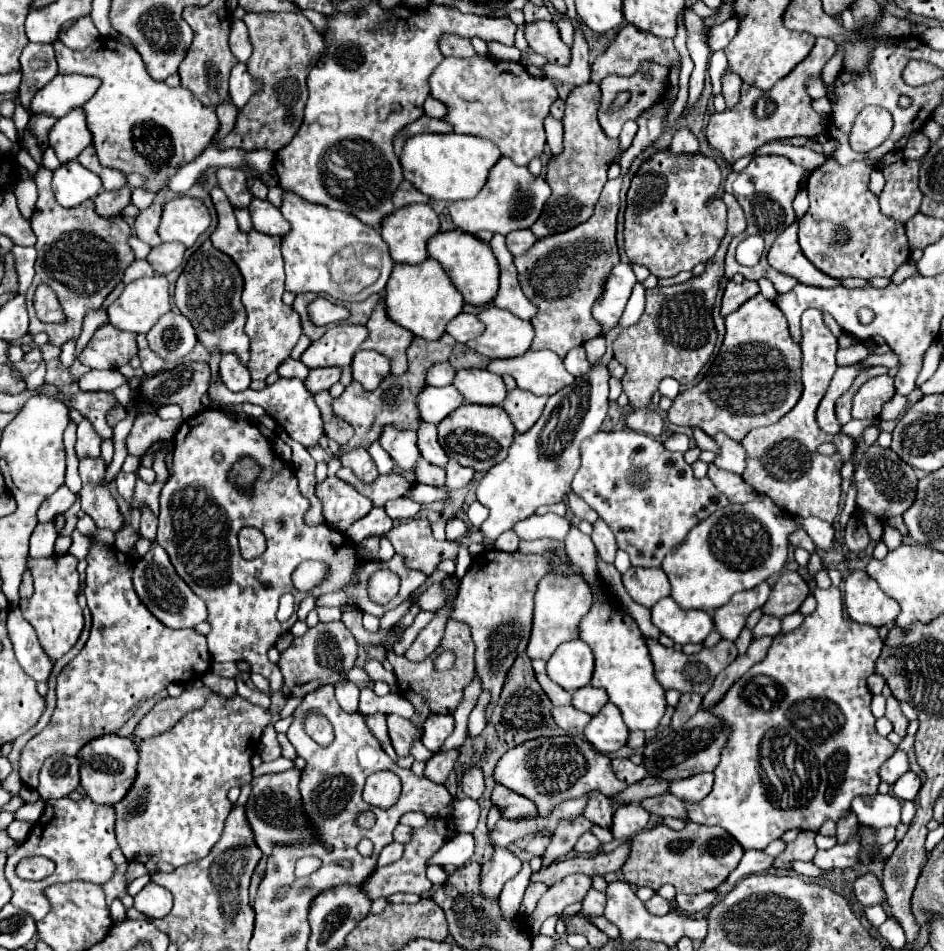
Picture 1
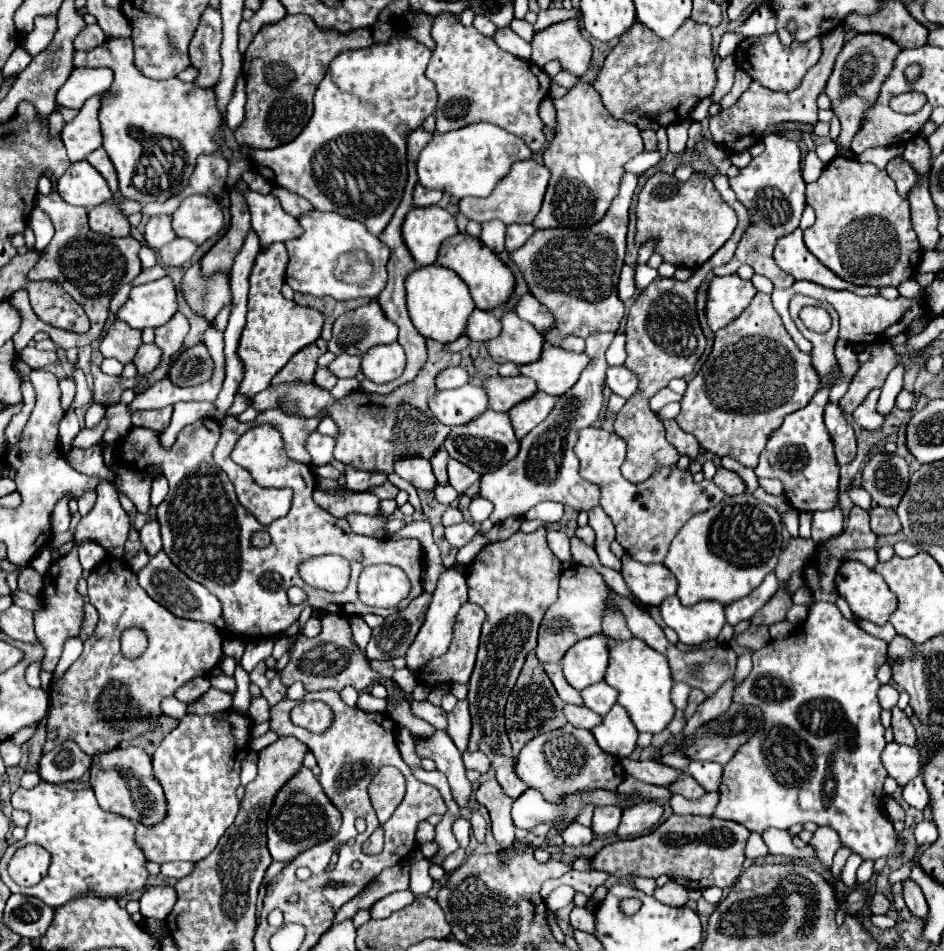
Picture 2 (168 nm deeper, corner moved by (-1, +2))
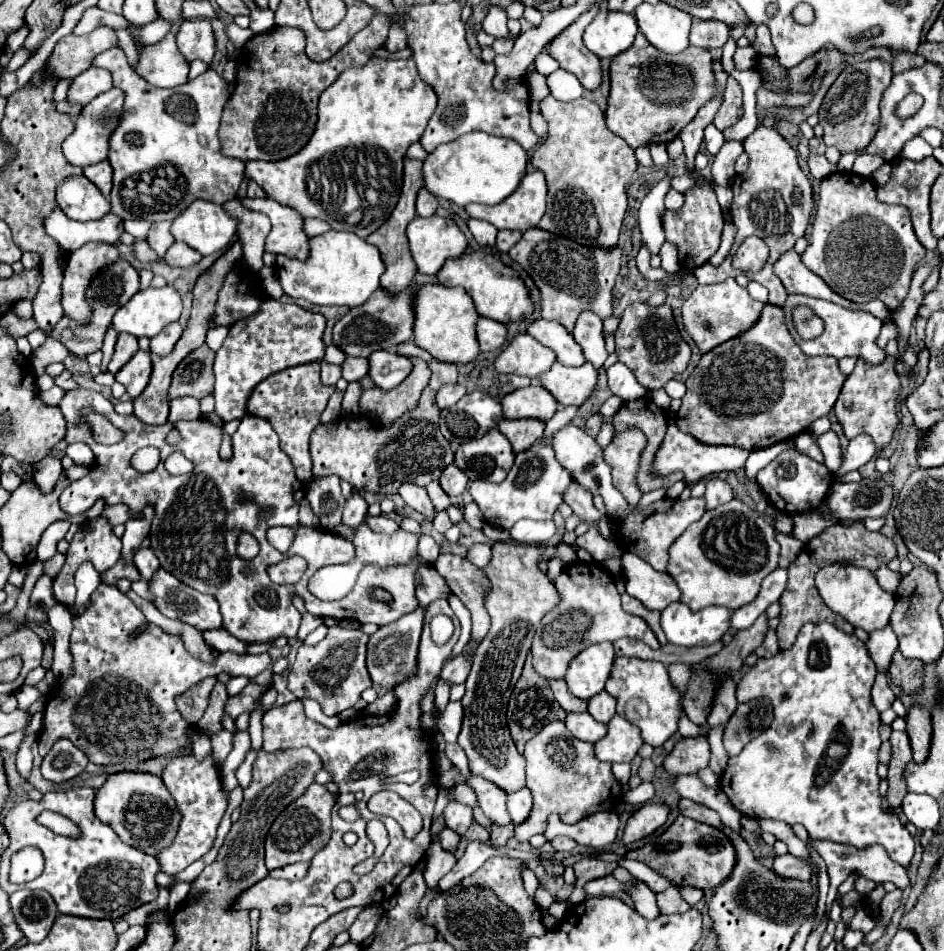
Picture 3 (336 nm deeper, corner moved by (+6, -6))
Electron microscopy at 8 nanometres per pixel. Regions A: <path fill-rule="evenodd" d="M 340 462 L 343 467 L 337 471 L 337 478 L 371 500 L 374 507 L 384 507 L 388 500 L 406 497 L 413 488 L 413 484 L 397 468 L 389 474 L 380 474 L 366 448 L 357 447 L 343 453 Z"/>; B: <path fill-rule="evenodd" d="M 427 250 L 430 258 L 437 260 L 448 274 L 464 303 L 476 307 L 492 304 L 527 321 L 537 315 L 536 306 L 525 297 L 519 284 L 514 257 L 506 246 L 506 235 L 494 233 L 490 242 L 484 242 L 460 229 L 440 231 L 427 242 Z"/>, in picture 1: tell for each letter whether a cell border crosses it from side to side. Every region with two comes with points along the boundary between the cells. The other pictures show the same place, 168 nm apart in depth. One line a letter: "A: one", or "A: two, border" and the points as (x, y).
A: two, border (343, 467), (347, 466), (357, 477), (365, 482), (372, 481), (380, 475)
B: two, border (488, 242), (488, 246), (499, 268), (498, 287), (491, 298), (491, 303)

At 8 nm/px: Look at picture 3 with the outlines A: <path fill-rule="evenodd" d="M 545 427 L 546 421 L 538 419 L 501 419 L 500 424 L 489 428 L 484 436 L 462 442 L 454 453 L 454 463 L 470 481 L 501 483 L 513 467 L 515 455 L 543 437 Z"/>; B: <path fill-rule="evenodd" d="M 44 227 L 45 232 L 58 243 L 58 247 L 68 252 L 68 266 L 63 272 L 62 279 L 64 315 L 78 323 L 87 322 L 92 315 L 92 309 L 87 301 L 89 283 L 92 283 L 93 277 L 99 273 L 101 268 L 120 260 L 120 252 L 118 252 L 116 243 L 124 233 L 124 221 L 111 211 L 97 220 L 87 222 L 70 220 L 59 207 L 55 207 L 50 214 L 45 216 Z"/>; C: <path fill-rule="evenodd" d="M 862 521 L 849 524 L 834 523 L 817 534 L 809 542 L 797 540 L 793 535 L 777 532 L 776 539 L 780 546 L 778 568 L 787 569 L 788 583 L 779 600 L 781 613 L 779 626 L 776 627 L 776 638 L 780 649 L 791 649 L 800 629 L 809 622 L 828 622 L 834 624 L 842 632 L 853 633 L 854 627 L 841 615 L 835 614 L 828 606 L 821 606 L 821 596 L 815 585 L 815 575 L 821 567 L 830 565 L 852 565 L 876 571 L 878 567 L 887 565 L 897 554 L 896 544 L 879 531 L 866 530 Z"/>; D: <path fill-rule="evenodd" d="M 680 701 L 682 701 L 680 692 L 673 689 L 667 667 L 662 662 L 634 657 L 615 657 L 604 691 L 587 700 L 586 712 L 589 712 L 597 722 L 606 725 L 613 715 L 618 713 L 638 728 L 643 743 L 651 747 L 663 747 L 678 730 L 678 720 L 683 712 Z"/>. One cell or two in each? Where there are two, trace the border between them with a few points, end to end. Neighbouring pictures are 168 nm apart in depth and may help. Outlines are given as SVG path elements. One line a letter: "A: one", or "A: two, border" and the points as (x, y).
A: two, border (497, 427), (510, 443), (515, 454)
B: two, border (115, 244), (90, 240), (68, 253)
C: two, border (805, 543), (800, 552), (785, 568)
D: two, border (604, 691), (615, 700), (616, 712)

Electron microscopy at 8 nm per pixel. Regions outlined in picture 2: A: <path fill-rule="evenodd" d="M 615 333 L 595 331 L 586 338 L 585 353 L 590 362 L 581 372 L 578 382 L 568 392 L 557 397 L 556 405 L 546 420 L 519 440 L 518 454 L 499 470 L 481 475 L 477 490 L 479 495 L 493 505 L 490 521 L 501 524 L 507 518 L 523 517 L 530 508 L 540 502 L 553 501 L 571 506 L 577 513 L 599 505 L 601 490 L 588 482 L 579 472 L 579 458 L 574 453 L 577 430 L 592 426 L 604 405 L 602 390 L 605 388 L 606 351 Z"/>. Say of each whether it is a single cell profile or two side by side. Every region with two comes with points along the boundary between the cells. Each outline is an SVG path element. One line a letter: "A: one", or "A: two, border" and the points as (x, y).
A: one

